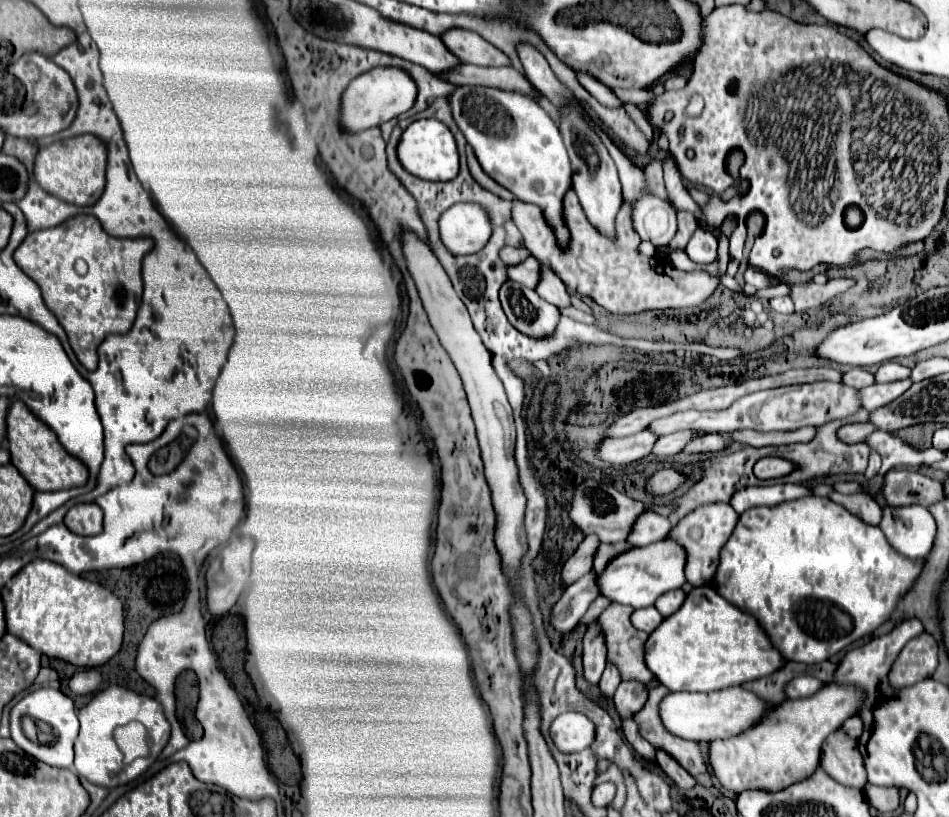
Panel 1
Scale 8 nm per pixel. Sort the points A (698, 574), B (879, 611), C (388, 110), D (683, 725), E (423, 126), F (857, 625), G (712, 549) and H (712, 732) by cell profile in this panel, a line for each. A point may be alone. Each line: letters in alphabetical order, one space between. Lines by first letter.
A G
B F
C
D H
E

